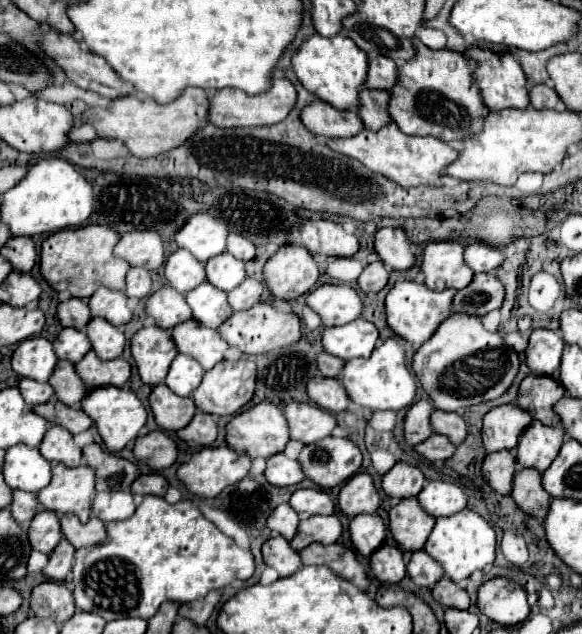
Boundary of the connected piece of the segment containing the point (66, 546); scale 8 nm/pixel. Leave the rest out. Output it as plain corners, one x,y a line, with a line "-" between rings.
63,539
59,543
59,547
55,547
55,551
49,555
49,563
43,569
43,575
47,575
51,581
65,581
71,567
75,561
75,547

